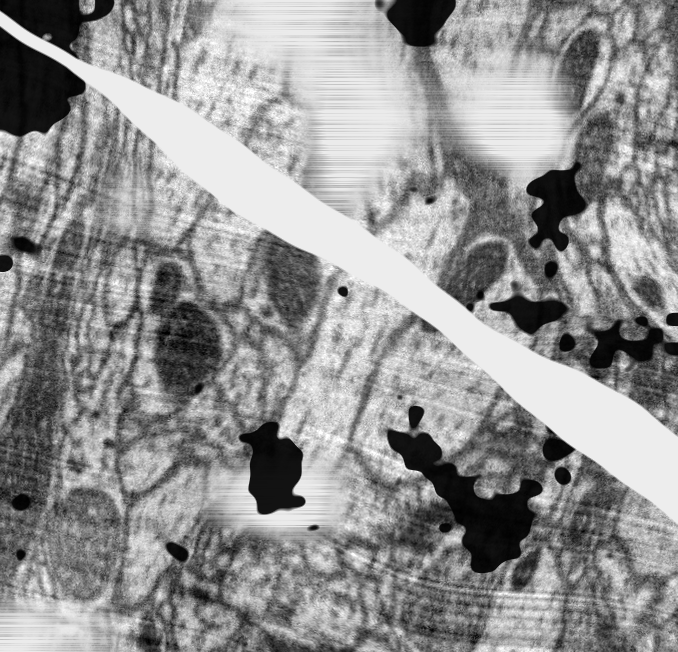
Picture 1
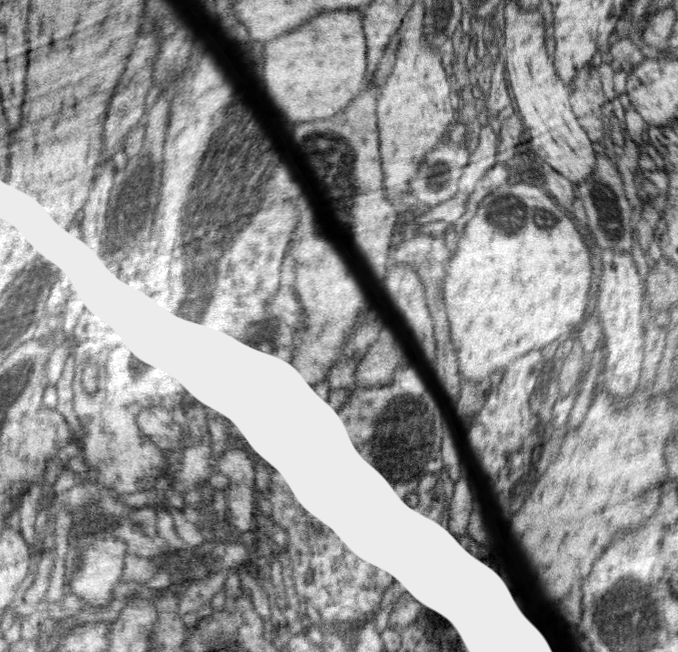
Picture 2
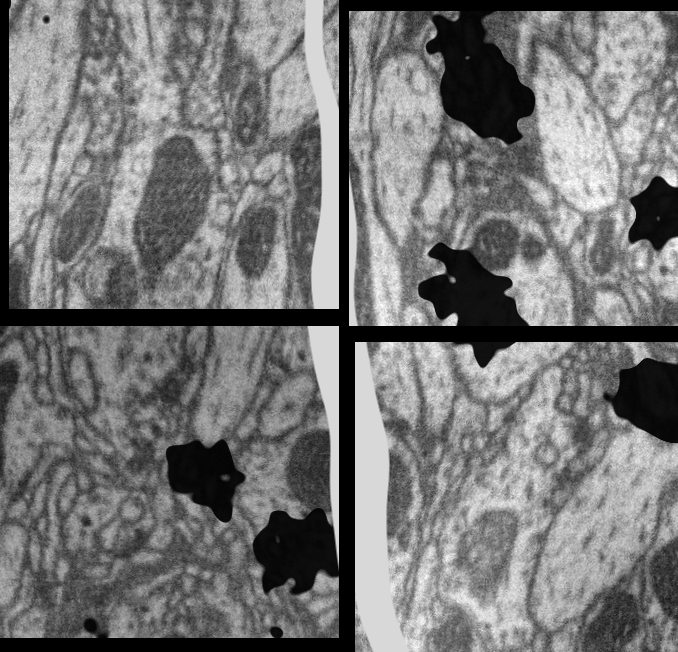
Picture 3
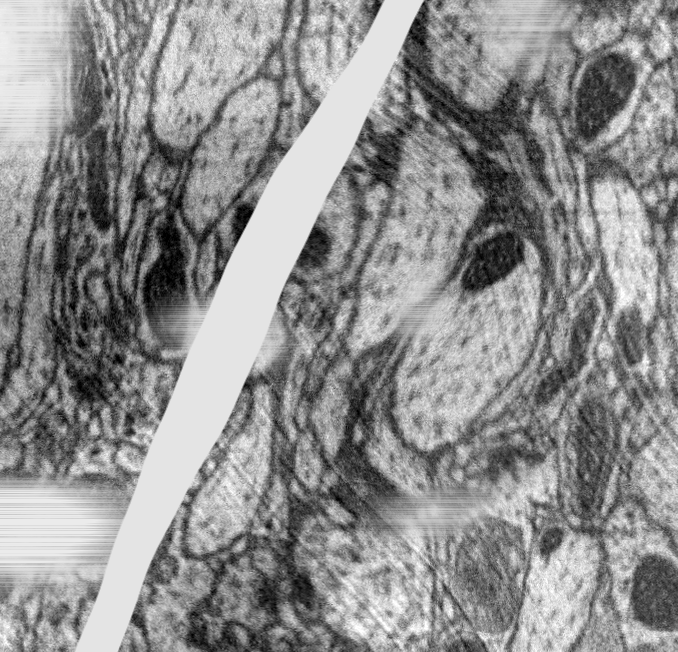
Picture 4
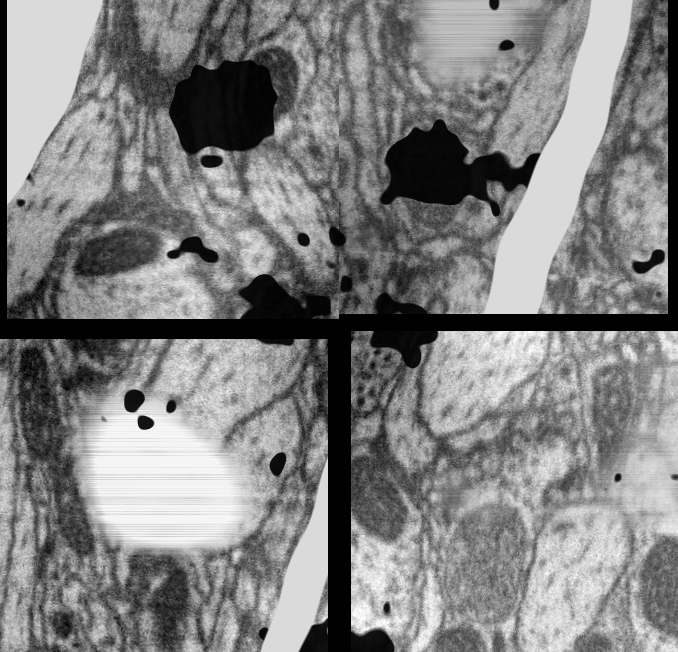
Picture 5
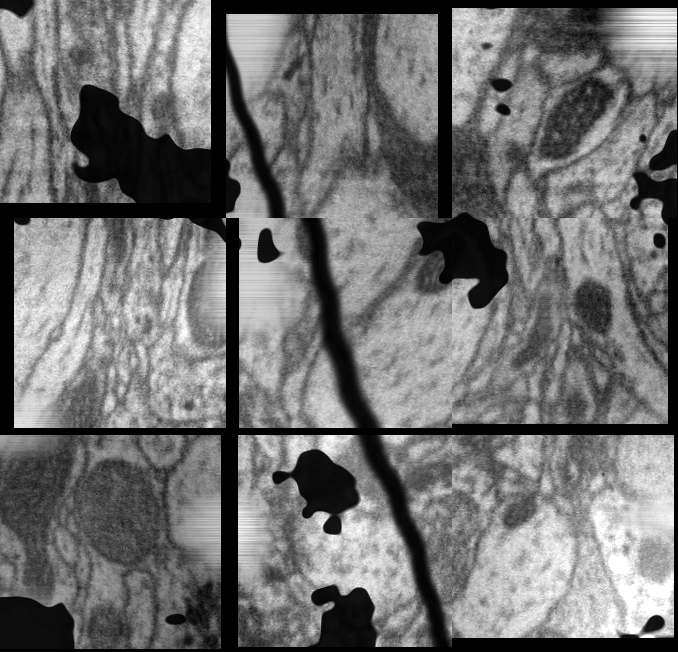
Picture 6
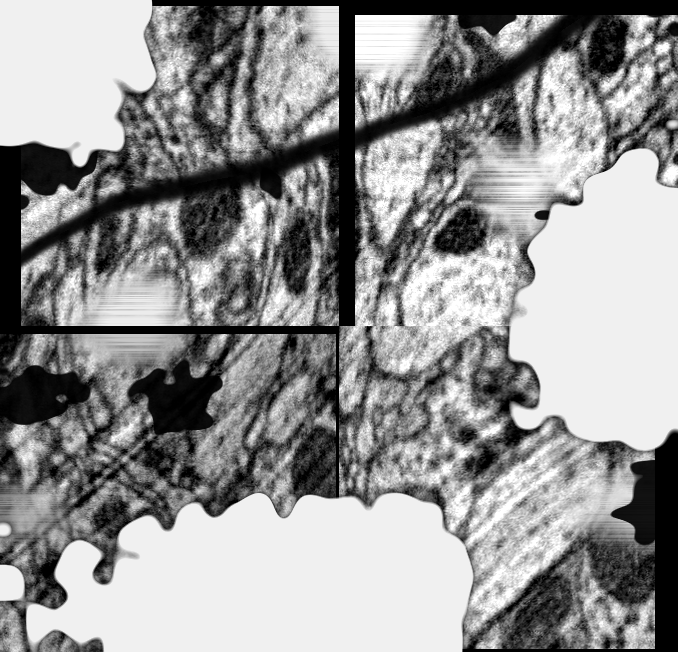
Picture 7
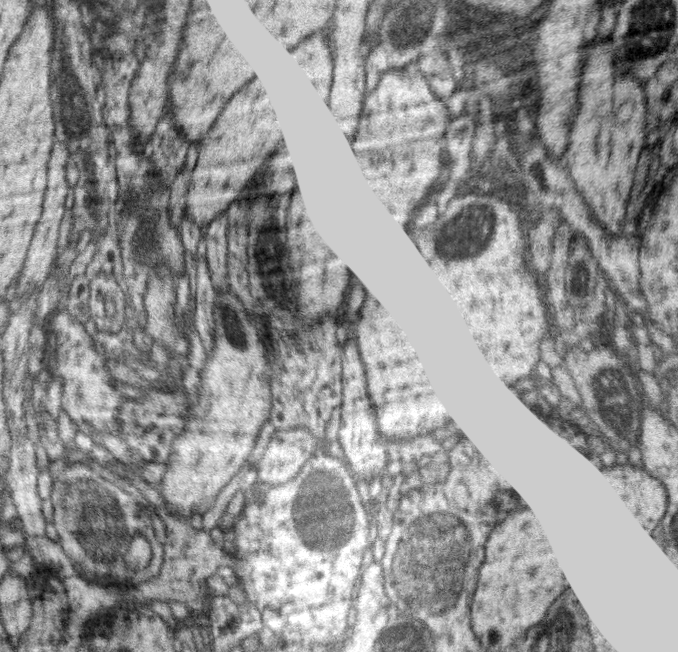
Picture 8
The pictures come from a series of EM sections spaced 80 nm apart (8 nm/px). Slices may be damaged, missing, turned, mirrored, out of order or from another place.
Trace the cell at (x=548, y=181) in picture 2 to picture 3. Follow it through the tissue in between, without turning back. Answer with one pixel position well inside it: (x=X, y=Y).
(x=563, y=227)

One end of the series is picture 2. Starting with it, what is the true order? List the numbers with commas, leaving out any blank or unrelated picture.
2, 3, 7, 8, 5, 4, 6, 1

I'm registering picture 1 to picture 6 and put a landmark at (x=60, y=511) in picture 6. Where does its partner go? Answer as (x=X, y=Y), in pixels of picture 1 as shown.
(x=30, y=546)

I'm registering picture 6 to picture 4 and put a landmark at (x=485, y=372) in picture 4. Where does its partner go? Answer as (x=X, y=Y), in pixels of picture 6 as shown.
(x=452, y=350)

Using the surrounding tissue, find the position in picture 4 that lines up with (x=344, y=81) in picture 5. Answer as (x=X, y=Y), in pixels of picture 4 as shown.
(x=27, y=443)

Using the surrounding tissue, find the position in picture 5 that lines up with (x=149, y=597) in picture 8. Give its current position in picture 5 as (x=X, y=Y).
(x=477, y=244)

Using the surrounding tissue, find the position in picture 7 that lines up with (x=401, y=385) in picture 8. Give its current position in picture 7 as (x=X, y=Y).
(x=394, y=326)

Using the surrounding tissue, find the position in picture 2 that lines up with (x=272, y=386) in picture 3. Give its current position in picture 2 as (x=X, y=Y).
(x=367, y=342)

